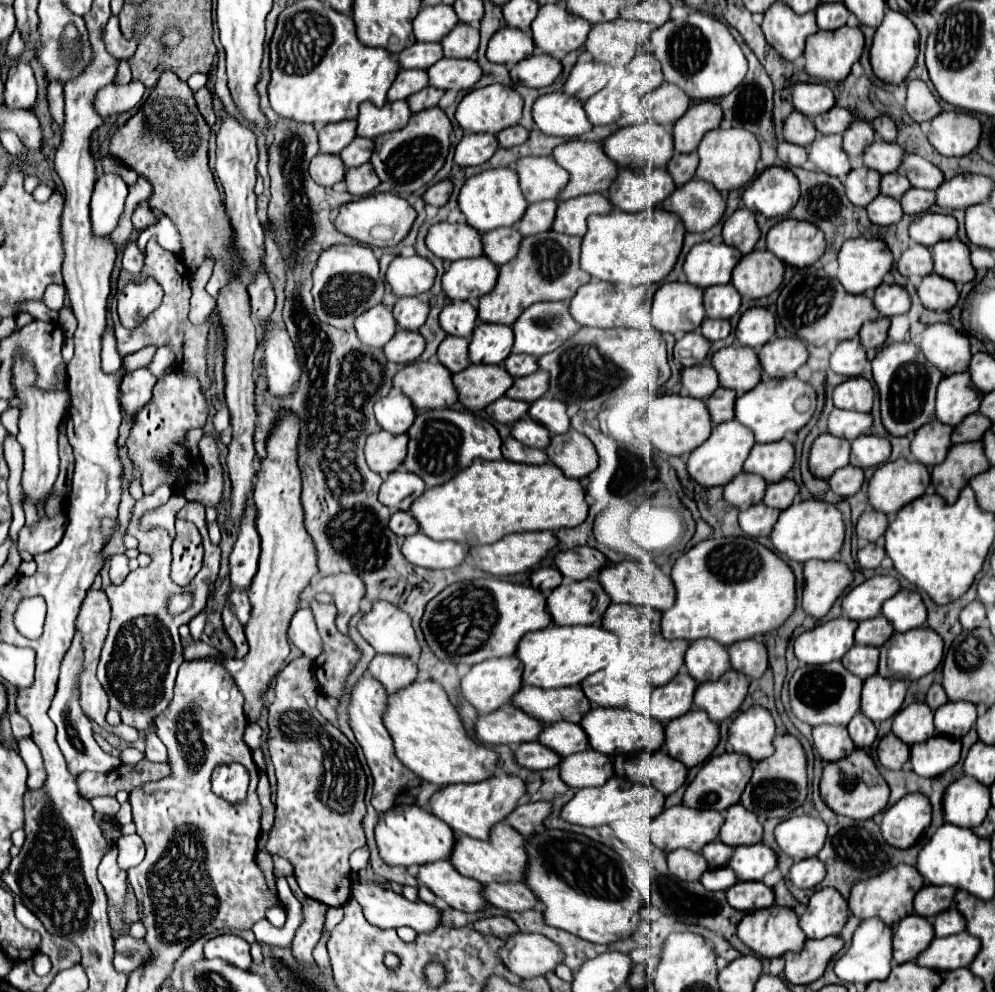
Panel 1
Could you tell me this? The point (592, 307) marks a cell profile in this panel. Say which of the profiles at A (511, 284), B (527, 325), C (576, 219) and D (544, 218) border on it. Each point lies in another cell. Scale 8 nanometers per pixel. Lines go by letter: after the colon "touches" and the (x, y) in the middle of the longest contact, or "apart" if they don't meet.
A: touches (577, 289)
B: touches (571, 314)
C: apart
D: apart

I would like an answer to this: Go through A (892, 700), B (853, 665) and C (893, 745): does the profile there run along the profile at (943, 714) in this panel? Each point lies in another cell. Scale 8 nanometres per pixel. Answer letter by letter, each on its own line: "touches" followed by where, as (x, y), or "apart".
A: apart
B: apart
C: apart

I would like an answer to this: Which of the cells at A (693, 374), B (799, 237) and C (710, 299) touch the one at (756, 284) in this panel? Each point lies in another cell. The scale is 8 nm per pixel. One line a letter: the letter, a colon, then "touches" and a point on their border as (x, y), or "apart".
A: apart
B: touches (777, 257)
C: touches (737, 291)

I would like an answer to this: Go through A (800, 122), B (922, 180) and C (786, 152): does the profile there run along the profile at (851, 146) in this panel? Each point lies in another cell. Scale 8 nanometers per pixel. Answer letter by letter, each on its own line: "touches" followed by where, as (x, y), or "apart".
A: apart
B: apart
C: apart

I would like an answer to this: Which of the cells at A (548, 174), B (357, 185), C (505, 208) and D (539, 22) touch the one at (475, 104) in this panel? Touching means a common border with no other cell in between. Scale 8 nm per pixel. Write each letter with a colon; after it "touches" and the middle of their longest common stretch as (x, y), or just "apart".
A: apart
B: apart
C: apart
D: apart

